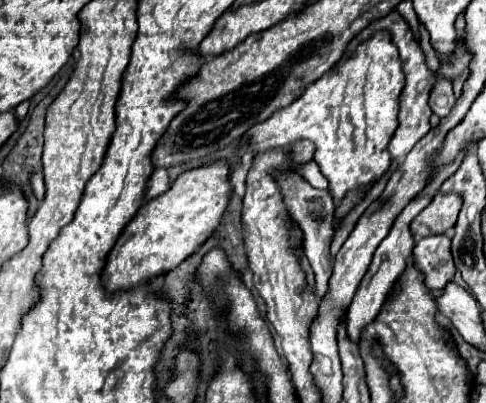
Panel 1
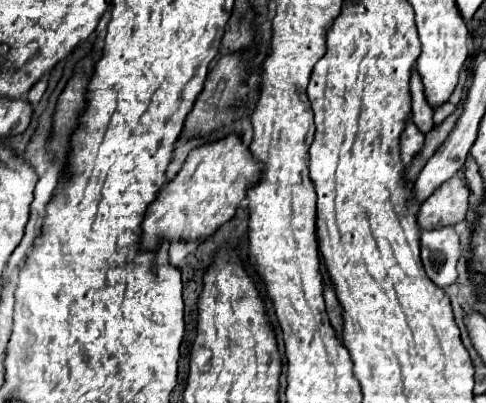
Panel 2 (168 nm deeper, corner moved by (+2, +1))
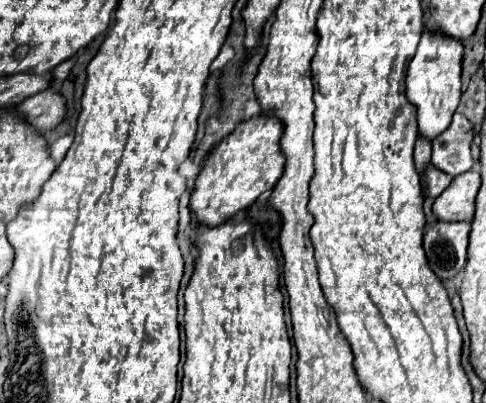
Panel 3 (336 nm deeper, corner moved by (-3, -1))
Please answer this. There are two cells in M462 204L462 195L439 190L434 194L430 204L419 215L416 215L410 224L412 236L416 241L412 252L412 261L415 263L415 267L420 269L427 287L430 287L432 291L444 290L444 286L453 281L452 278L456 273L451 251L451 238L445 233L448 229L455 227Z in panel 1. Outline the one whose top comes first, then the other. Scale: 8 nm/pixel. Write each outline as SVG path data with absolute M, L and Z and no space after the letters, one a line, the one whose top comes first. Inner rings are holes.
M438 191L430 204L412 220L410 229L415 241L430 235L445 234L455 227L462 208L462 195Z
M446 234L430 235L417 240L412 261L420 269L427 287L432 291L444 290L444 286L453 281L456 267L451 251L451 238Z

